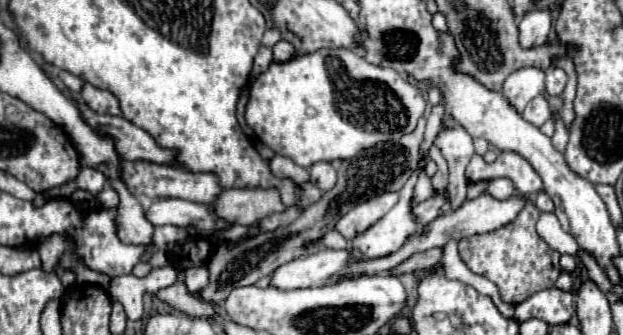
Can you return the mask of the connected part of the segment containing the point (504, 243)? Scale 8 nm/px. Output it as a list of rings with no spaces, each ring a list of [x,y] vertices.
[[[527,203],[523,211],[517,215],[515,221],[507,223],[501,229],[495,229],[485,235],[473,235],[459,241],[459,255],[467,263],[467,267],[477,273],[485,275],[489,281],[493,281],[499,287],[501,299],[505,303],[517,305],[529,295],[551,289],[555,279],[561,273],[559,267],[559,251],[543,243],[535,231],[535,223],[539,219],[539,209],[533,203]]]

